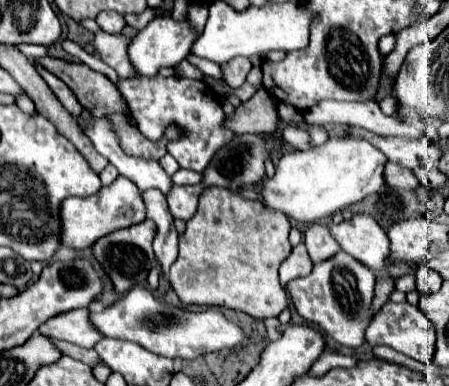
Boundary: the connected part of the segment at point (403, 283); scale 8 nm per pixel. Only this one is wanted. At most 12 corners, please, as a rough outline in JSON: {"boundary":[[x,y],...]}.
{"boundary":[[415,275],[395,279],[395,289],[409,293],[417,289]]}

